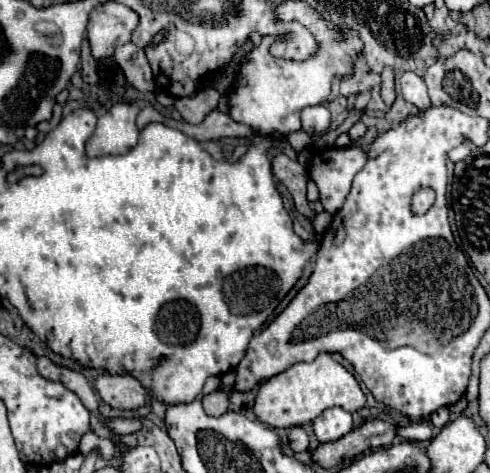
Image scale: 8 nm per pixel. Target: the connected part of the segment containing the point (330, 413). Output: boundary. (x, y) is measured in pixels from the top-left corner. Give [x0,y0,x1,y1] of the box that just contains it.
[312,408,352,442]

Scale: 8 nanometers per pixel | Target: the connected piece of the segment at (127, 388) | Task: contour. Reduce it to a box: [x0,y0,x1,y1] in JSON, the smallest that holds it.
[94,374,150,410]

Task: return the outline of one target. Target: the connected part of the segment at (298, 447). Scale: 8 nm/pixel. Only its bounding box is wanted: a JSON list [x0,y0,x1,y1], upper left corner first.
[288,426,308,452]

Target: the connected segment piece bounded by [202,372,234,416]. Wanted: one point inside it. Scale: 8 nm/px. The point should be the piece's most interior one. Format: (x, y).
(215, 404)

